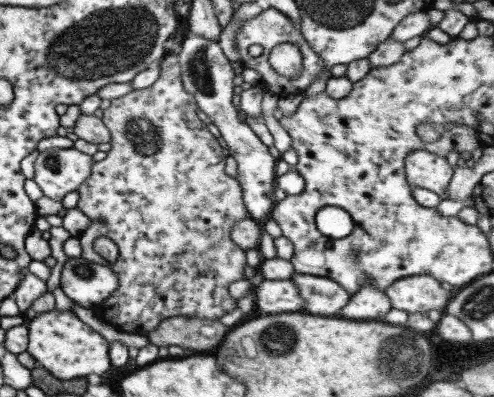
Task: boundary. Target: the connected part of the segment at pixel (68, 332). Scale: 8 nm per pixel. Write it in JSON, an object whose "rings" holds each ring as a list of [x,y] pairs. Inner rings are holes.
{"rings":[[[53,308],[51,311],[33,315],[27,320],[28,326],[28,351],[35,359],[61,381],[87,378],[95,373],[102,375],[109,373],[113,366],[109,357],[110,343],[107,339],[94,331],[89,325],[77,318],[75,312],[61,311]]]}

